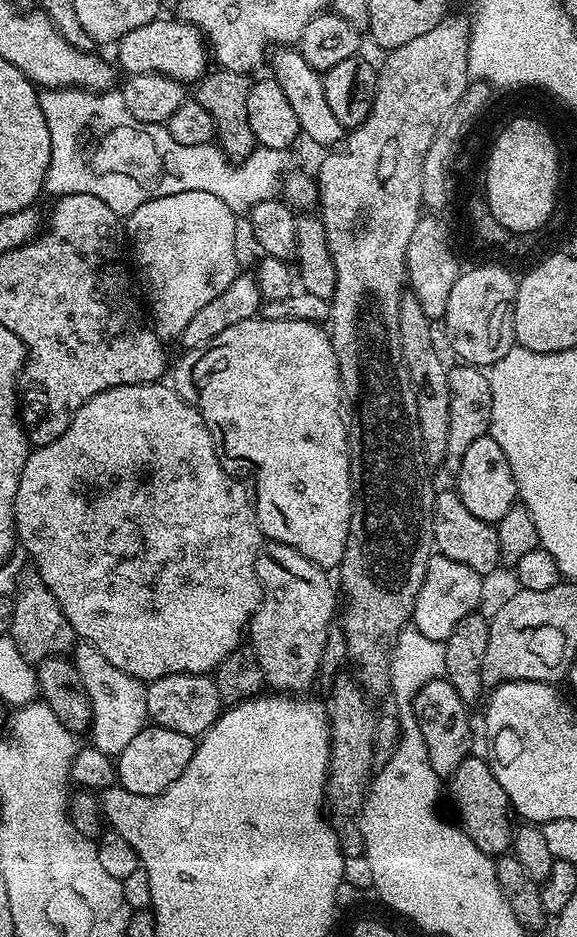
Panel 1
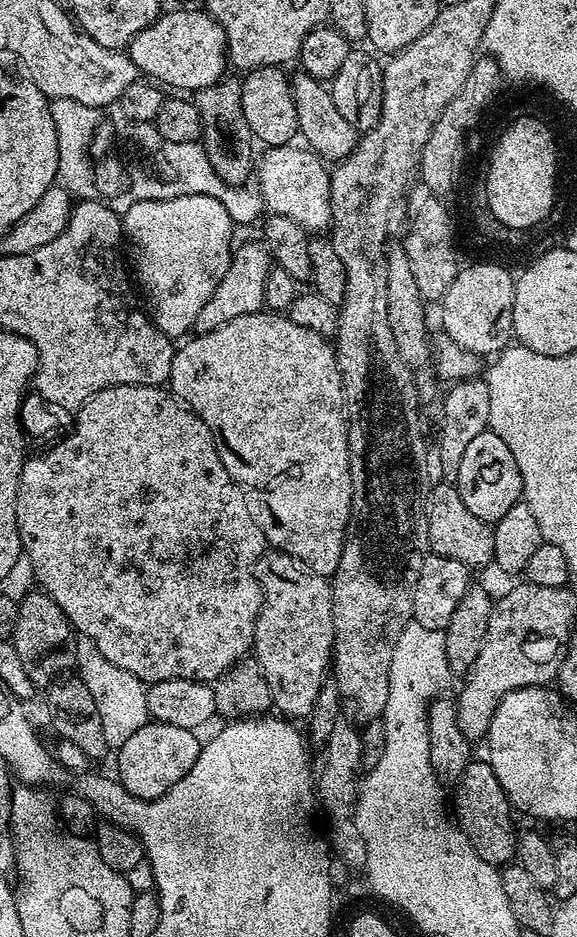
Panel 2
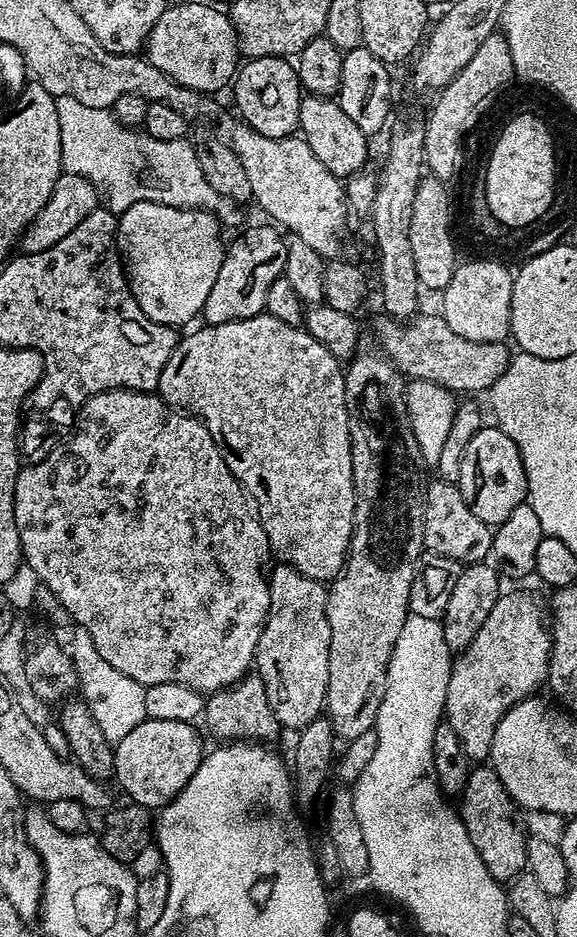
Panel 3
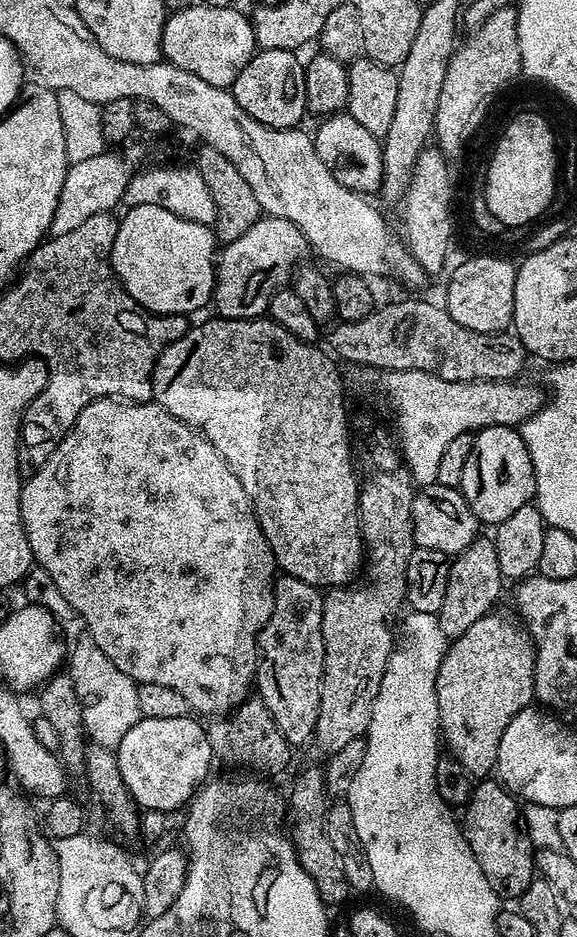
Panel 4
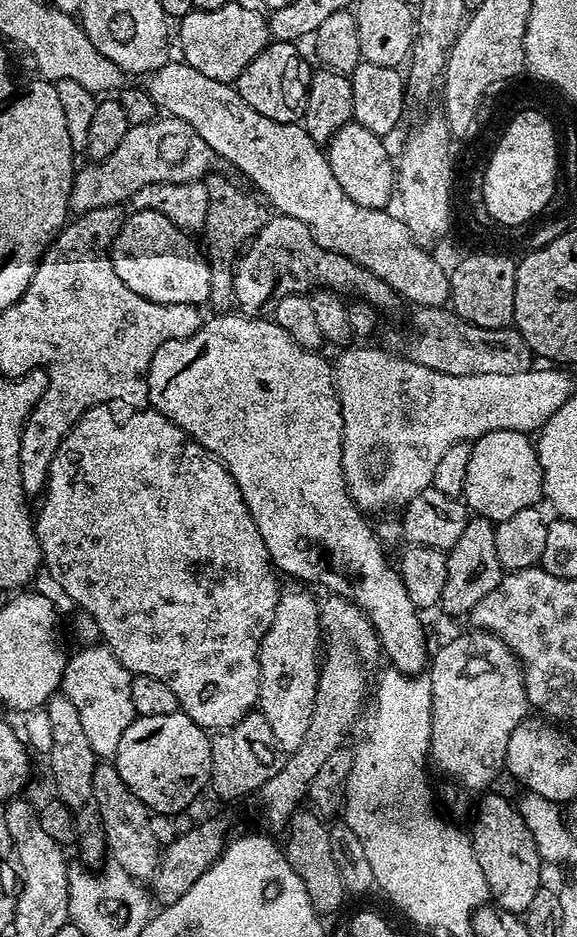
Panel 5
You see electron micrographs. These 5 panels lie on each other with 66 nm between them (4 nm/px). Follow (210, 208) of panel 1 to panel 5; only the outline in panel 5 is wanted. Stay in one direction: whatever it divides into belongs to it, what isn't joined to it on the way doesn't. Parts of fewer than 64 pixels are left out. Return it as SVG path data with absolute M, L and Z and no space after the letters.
M140 208L136 213L125 215L124 225L118 230L118 234L112 240L110 255L114 274L134 290L134 294L142 294L150 302L159 304L194 304L203 305L210 294L210 266L207 255L202 251L201 245L196 244L191 235L183 232L181 228L166 214L155 212L153 208Z

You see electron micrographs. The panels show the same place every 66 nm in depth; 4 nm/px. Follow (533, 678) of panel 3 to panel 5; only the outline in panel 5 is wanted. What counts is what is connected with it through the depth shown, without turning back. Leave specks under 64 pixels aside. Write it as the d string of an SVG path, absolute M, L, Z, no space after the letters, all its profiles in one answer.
M479 630L467 631L462 633L461 636L454 637L453 640L446 641L437 652L435 649L430 656L430 667L426 672L429 682L432 684L430 686L430 694L432 695L432 737L428 747L428 755L431 763L433 765L436 763L437 770L448 775L445 777L463 784L469 790L477 790L476 788L488 790L495 785L492 783L499 778L500 771L502 773L505 771L504 759L506 758L506 746L510 746L510 734L514 734L516 727L529 715L530 705L528 703L528 695L526 694L526 686L524 685L524 669L520 661L516 659L516 655L494 634Z

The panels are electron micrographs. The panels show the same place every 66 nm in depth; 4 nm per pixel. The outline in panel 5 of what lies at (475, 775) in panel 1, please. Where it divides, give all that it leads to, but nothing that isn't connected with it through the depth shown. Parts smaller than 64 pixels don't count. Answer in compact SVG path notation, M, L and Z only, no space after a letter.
M496 790L481 796L484 797L481 800L479 797L478 807L470 820L470 839L474 846L474 858L478 858L478 866L482 866L482 874L488 883L488 895L495 907L517 914L527 913L530 902L534 902L534 894L538 894L542 886L542 861L534 834L526 830L526 822L513 801L511 804Z

